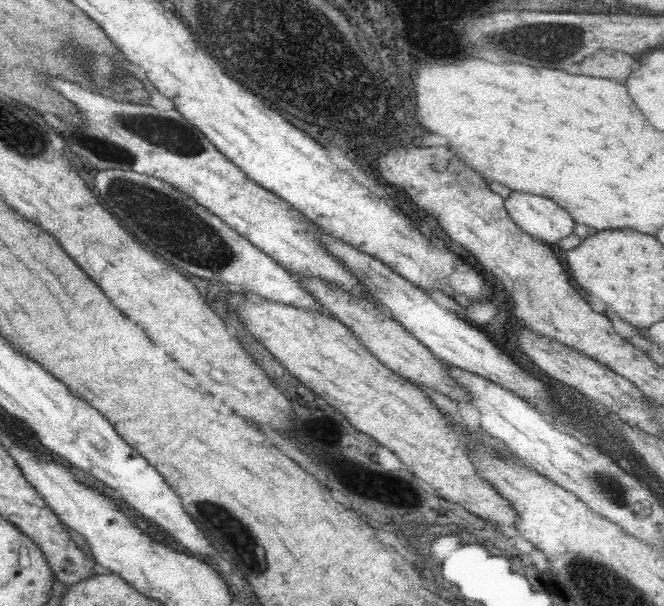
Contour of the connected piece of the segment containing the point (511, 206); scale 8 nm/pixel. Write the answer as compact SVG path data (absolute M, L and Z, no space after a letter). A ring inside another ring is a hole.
M511 191L504 199L504 209L511 222L541 243L557 244L573 230L567 211L542 196Z

